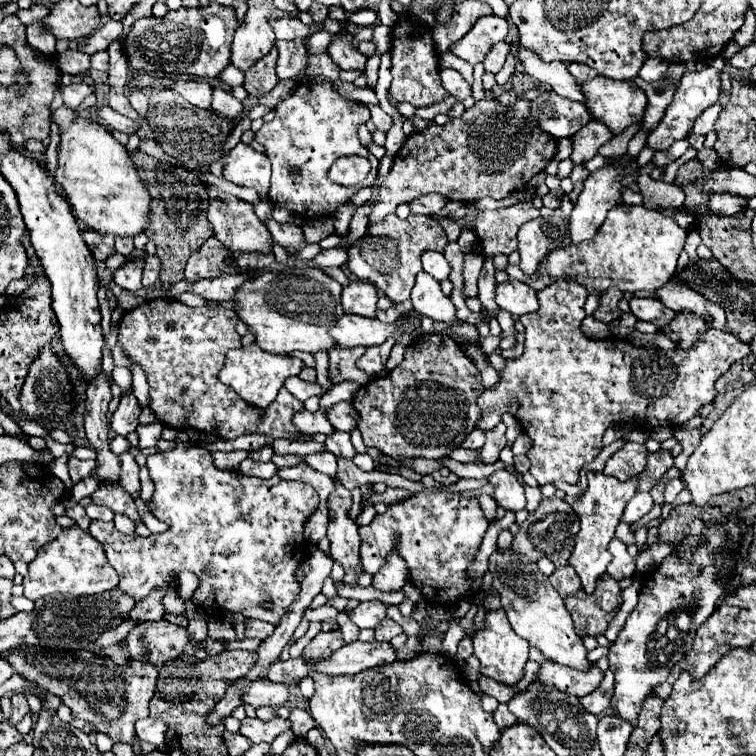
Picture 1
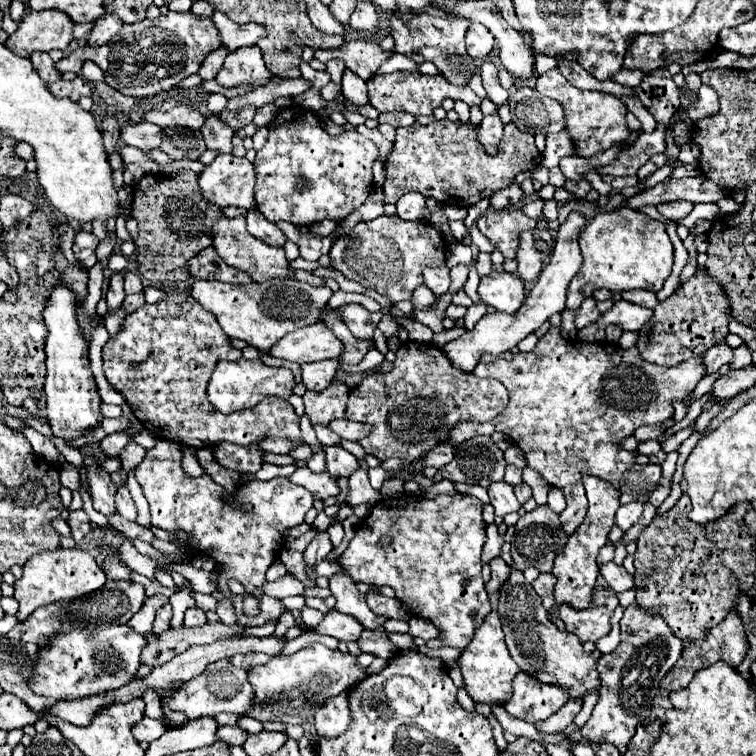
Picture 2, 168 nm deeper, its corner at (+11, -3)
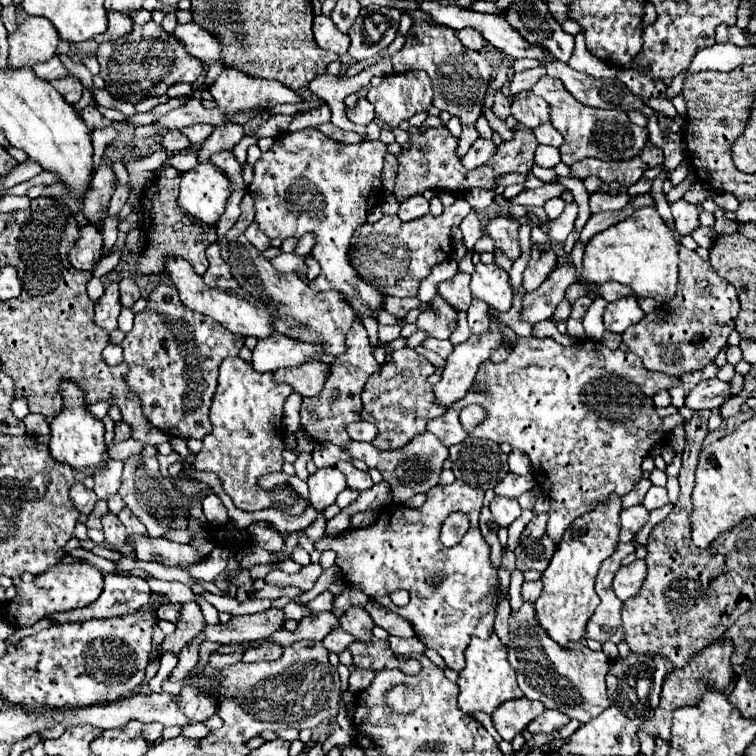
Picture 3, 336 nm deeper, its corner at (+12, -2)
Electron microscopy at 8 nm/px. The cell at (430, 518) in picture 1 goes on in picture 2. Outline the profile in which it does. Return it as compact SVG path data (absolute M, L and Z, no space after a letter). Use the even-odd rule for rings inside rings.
M441 494L433 500L421 496L383 498L373 506L371 514L365 520L361 520L355 536L343 550L339 562L355 582L391 586L397 598L409 608L409 612L413 612L419 618L431 620L439 628L439 636L443 638L445 646L455 646L463 650L473 638L475 630L481 626L483 618L491 612L489 596L481 578L481 550L485 544L485 522L481 518L481 510L483 502L467 494ZM381 536L393 538L387 552L377 546Z

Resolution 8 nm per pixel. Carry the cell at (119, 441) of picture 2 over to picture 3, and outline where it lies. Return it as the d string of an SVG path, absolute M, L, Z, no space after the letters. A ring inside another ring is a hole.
M110 459L106 463L106 469L100 471L100 475L94 475L94 481L96 481L94 493L96 493L96 497L108 501L108 497L118 493L118 489L120 489L120 475L122 475L122 461Z

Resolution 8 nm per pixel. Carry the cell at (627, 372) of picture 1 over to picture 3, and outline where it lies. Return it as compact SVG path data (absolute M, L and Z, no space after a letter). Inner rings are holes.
M532 335L518 337L514 351L508 355L508 361L484 361L476 375L476 391L466 395L460 403L454 403L454 407L450 407L442 417L432 419L432 423L428 423L428 429L446 447L456 445L466 439L458 419L460 411L472 404L484 407L488 411L488 419L474 431L474 435L498 443L506 441L530 457L534 479L550 497L546 535L554 543L558 543L562 533L576 517L594 511L598 503L608 503L610 493L616 493L620 497L630 493L642 477L642 459L654 445L666 443L666 435L674 427L685 423L679 413L660 419L652 405L656 391L672 389L676 383L678 379L648 371L634 353L624 353L620 349L612 351L602 343L594 343L592 339L564 347L554 339L538 339Z

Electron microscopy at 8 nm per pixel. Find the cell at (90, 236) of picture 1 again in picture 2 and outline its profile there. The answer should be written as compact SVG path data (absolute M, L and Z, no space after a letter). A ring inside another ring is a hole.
M79 230L75 234L75 244L73 244L73 252L77 256L77 260L81 262L83 268L91 268L95 266L97 258L95 258L95 248L99 244L99 238L93 232L85 232Z

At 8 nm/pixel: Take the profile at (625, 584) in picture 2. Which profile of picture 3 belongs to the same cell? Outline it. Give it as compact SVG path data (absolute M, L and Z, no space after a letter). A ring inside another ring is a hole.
M636 559L628 567L620 567L614 577L614 593L626 601L640 591L642 581L646 579L646 563L642 559Z

